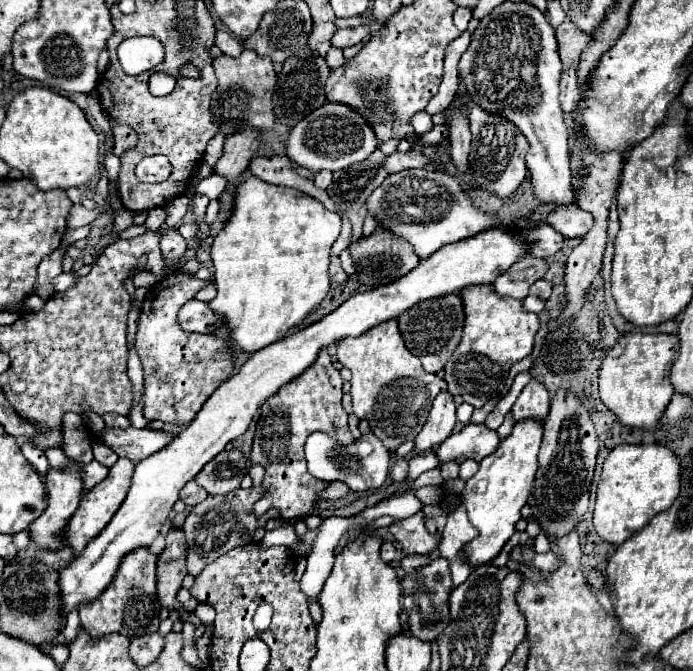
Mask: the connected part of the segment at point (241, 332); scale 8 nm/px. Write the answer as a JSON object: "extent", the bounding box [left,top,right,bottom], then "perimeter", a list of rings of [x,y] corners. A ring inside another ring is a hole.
{"extent":[209,177,341,353],"perimeter":[[[249,177],[237,183],[233,197],[233,211],[211,245],[217,297],[209,307],[225,319],[231,343],[237,349],[251,353],[279,341],[291,327],[297,327],[311,311],[315,311],[327,295],[329,253],[341,231],[341,217],[327,211],[317,199],[301,193],[299,189],[271,185],[259,177]]]}

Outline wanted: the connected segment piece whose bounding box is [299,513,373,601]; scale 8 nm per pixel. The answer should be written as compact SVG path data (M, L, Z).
M359 513L355 517L327 517L323 519L319 533L313 541L313 549L307 557L307 569L301 577L301 591L307 595L307 599L317 601L319 593L323 589L323 583L327 581L333 561L335 561L335 551L339 547L339 541L343 533L347 533L353 525L369 525L373 521L373 513Z

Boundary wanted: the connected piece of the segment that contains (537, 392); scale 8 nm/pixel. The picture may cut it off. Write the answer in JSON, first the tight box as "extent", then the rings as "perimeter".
{"extent":[511,379,551,421],"perimeter":[[[531,379],[519,399],[515,401],[511,413],[515,417],[515,421],[521,421],[521,419],[545,419],[547,413],[549,413],[549,403],[551,403],[551,397],[547,393],[547,387],[541,383],[541,381],[535,381]]]}

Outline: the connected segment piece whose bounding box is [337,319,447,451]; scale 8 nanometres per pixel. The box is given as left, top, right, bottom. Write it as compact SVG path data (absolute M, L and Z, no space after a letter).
M395 319L375 325L359 337L341 339L337 343L337 359L353 373L353 413L371 423L371 431L389 451L395 451L401 443L417 437L421 425L427 421L433 397L437 397L441 391L447 391L445 379L427 373L421 367L421 361L405 347Z

